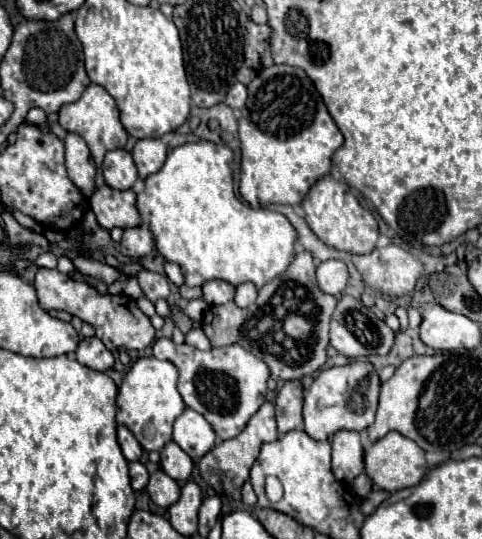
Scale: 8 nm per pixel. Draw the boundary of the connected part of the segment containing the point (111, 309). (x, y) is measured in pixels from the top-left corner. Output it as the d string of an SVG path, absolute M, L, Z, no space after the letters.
M39 269L35 275L35 291L39 297L39 305L45 311L67 311L79 317L81 321L93 325L95 336L99 337L111 351L141 351L155 339L155 329L149 317L137 307L135 299L127 295L99 295L91 285L77 283L69 275L59 273L57 269Z

